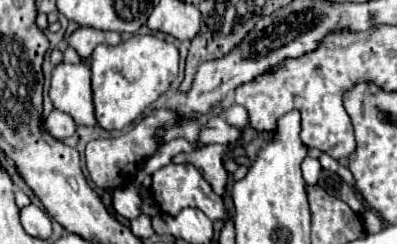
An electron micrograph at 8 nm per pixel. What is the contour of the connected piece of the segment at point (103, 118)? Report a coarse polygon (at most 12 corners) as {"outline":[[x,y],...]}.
{"outline":[[153,35],[95,47],[97,123],[125,129],[175,81]]}

